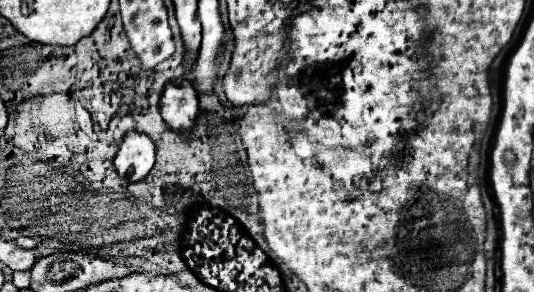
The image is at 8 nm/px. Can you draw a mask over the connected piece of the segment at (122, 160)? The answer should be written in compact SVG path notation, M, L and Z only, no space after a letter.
M130 130L122 138L122 144L114 158L114 166L122 178L126 178L128 182L138 182L152 170L154 152L156 146L148 134Z

